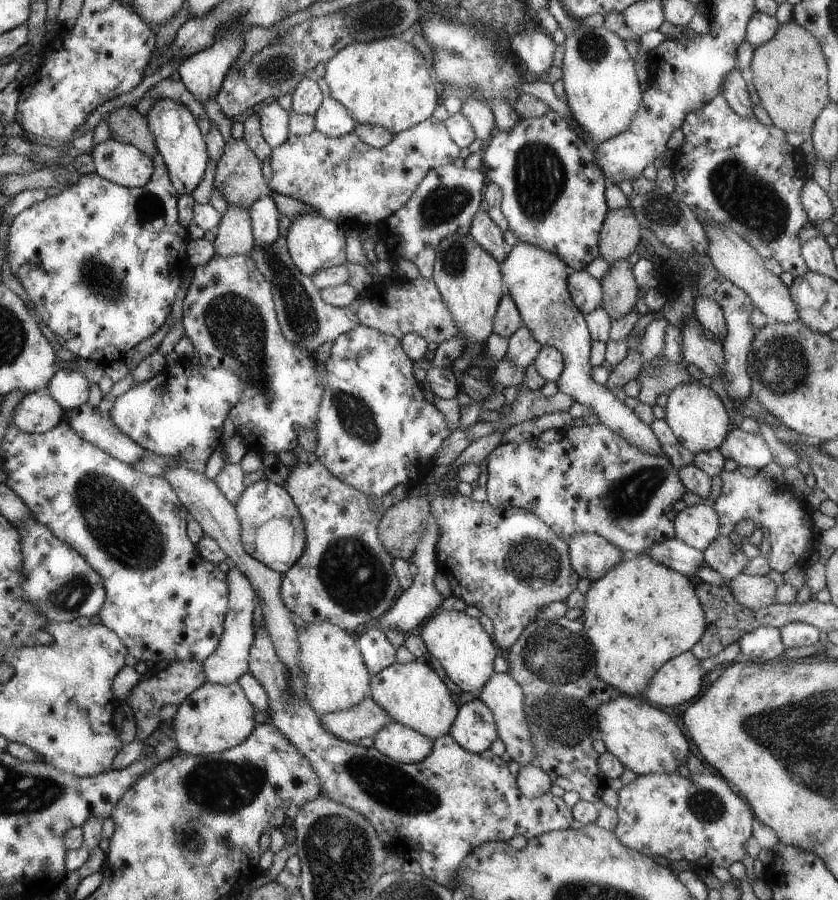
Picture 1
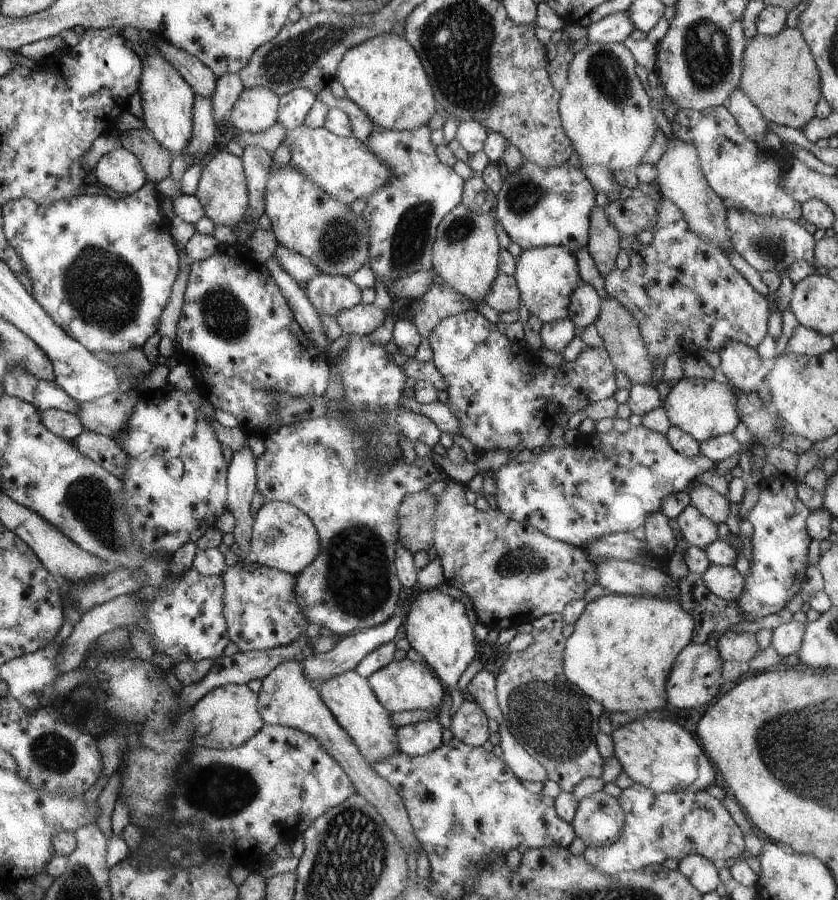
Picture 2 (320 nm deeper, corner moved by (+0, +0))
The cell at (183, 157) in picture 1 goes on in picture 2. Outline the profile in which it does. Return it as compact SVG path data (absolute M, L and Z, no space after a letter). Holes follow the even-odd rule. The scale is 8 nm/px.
M143 34L143 39L148 48L148 54L142 58L146 60L145 71L142 72L141 86L138 88L144 111L141 120L144 121L146 129L153 134L158 144L174 152L175 155L182 155L194 138L192 104L196 104L196 94L192 92L192 86L188 86L188 82L177 72L177 69L154 48L151 41L154 38Z

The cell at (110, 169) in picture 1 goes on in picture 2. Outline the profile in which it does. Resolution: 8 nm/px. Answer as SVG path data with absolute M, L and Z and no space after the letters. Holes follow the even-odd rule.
M121 146L100 158L92 172L92 180L126 195L141 191L148 183L140 158Z

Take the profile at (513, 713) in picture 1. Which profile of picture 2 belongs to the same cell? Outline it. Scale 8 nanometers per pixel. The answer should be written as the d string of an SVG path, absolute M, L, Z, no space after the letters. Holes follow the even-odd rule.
M483 669L470 680L467 689L470 696L474 698L474 702L482 708L486 716L502 726L504 718L496 695L496 676Z

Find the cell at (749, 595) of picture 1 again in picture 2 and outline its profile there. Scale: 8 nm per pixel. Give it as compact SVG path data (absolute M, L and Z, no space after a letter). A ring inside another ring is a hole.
M712 565L701 576L706 588L726 601L737 601L738 596L744 592L746 578L736 570L735 566Z

